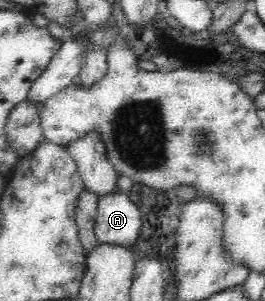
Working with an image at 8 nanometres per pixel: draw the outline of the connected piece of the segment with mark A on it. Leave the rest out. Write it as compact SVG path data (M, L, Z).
M112 192L98 199L94 235L98 245L135 244L140 230L140 211L129 193Z

